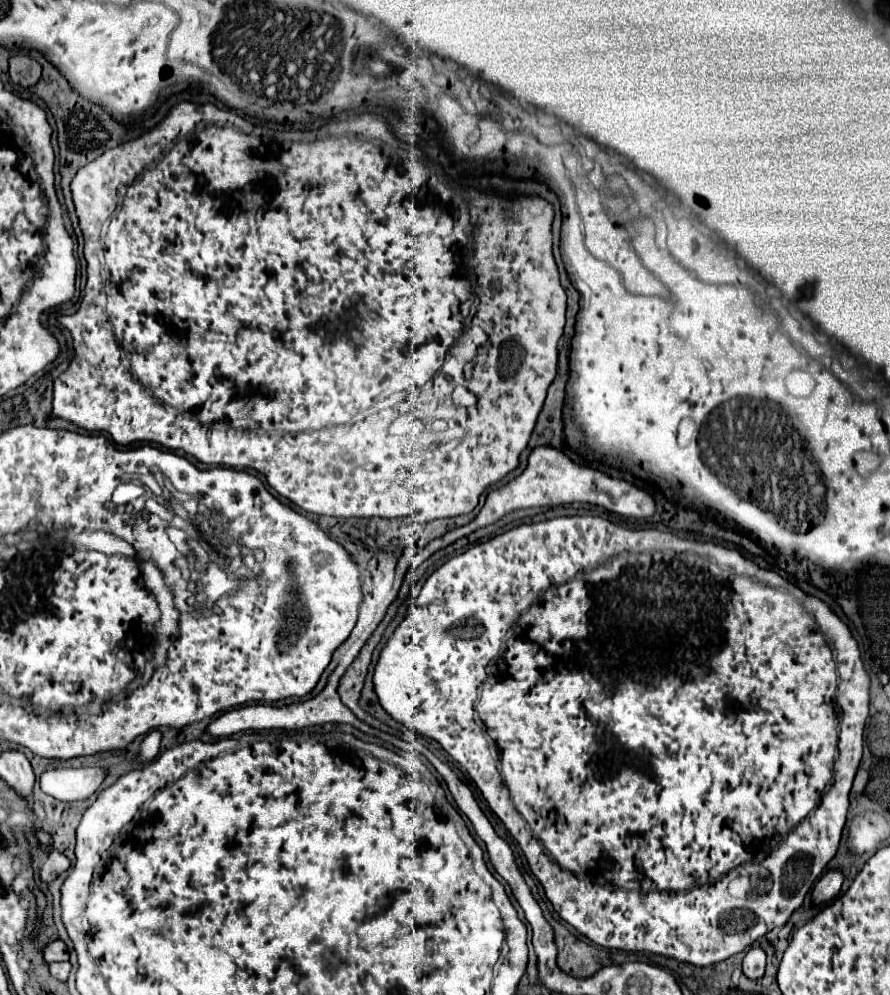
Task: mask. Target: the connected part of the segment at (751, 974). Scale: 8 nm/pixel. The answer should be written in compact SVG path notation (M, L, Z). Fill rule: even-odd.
M753 947L747 951L743 959L743 973L749 979L761 979L765 973L765 951L759 947Z

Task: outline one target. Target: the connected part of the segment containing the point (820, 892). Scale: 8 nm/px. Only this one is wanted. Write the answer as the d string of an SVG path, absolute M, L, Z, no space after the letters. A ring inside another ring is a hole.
M827 869L825 875L813 887L813 901L815 903L827 903L827 901L835 899L841 891L843 881L845 881L845 877L843 877L841 869Z

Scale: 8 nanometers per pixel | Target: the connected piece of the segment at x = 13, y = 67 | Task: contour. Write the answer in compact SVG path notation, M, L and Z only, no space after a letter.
M13 55L9 59L9 77L21 87L31 87L41 77L41 65L27 55Z

